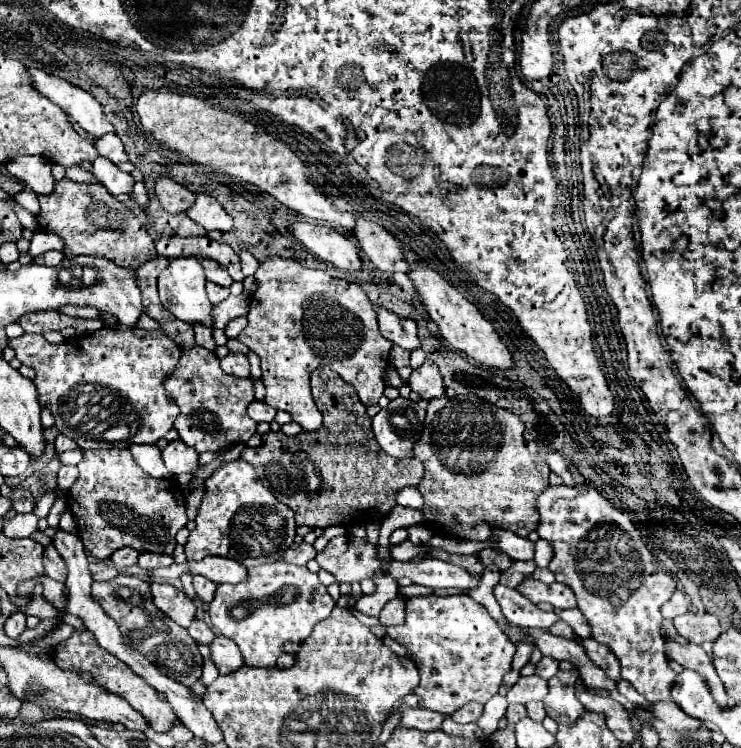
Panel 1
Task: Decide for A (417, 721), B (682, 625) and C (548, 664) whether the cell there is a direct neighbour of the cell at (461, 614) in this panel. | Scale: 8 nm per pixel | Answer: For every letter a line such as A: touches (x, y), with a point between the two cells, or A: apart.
A: touches (434, 710)
B: apart
C: apart

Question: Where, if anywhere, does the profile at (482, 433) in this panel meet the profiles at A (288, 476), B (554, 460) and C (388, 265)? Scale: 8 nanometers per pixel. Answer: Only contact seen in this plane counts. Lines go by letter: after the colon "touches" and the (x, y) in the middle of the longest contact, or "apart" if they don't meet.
A: touches (423, 468)
B: touches (547, 463)
C: apart

